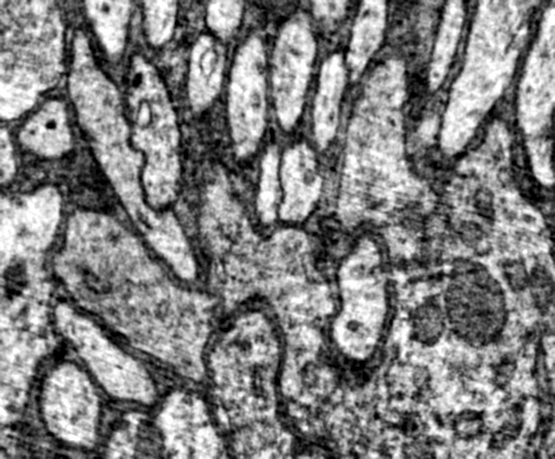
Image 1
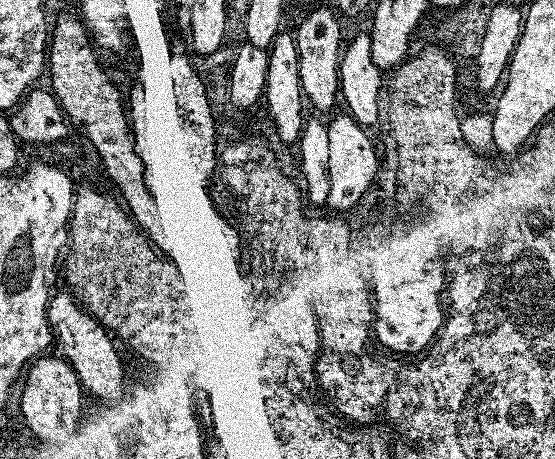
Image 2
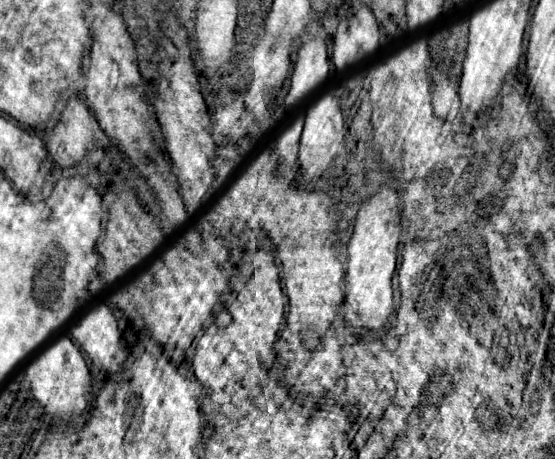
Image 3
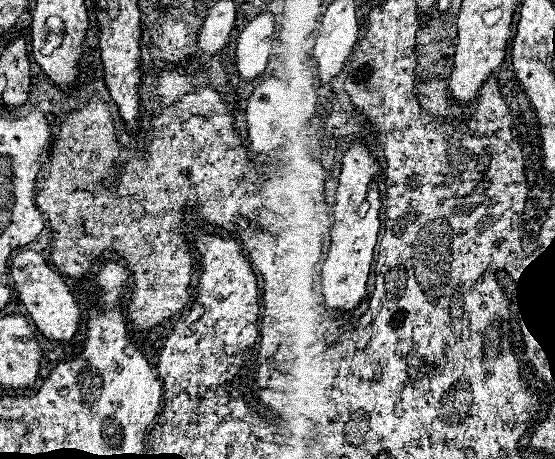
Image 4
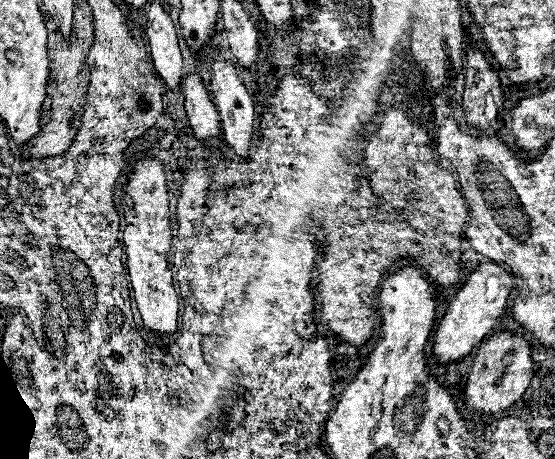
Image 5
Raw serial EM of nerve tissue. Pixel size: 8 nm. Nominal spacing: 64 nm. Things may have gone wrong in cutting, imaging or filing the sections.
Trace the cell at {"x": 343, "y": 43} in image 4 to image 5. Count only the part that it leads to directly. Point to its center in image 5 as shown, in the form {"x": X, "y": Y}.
{"x": 163, "y": 42}

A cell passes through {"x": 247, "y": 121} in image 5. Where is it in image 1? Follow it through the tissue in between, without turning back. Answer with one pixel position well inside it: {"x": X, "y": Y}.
{"x": 270, "y": 194}

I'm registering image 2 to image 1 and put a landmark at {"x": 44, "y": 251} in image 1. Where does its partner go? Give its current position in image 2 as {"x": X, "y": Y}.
{"x": 49, "y": 245}

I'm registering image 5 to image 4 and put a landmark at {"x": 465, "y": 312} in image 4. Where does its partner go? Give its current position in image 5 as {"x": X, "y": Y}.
{"x": 51, "y": 361}

